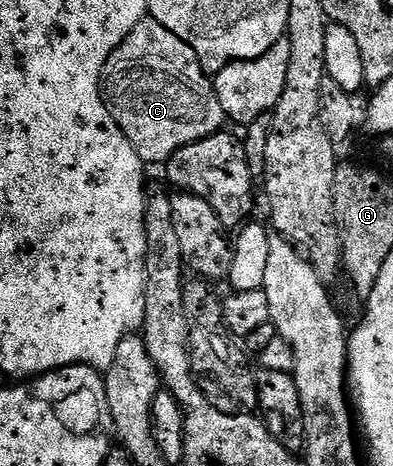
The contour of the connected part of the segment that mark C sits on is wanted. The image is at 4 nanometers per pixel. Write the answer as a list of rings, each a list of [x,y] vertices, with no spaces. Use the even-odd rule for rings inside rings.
[[[144,18],[132,33],[108,57],[102,70],[102,100],[110,111],[116,125],[128,137],[132,149],[142,158],[143,164],[165,164],[167,159],[176,153],[176,149],[184,149],[184,145],[192,145],[209,135],[223,130],[227,122],[224,109],[214,92],[214,80],[202,68],[196,53],[176,33],[164,29],[152,18]]]

